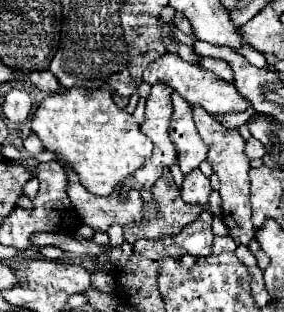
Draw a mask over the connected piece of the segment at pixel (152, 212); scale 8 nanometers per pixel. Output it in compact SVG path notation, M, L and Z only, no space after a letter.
M163 170L163 176L155 182L155 186L151 188L153 192L153 200L147 202L143 206L143 220L139 226L145 226L145 228L137 228L137 226L123 226L123 232L125 232L125 240L127 242L135 242L139 238L161 238L161 236L173 236L173 234L179 234L179 230L183 230L183 226L195 222L199 218L199 214L205 210L201 204L187 204L183 202L181 198L181 192L177 188L177 184L173 182L173 176L169 170Z

